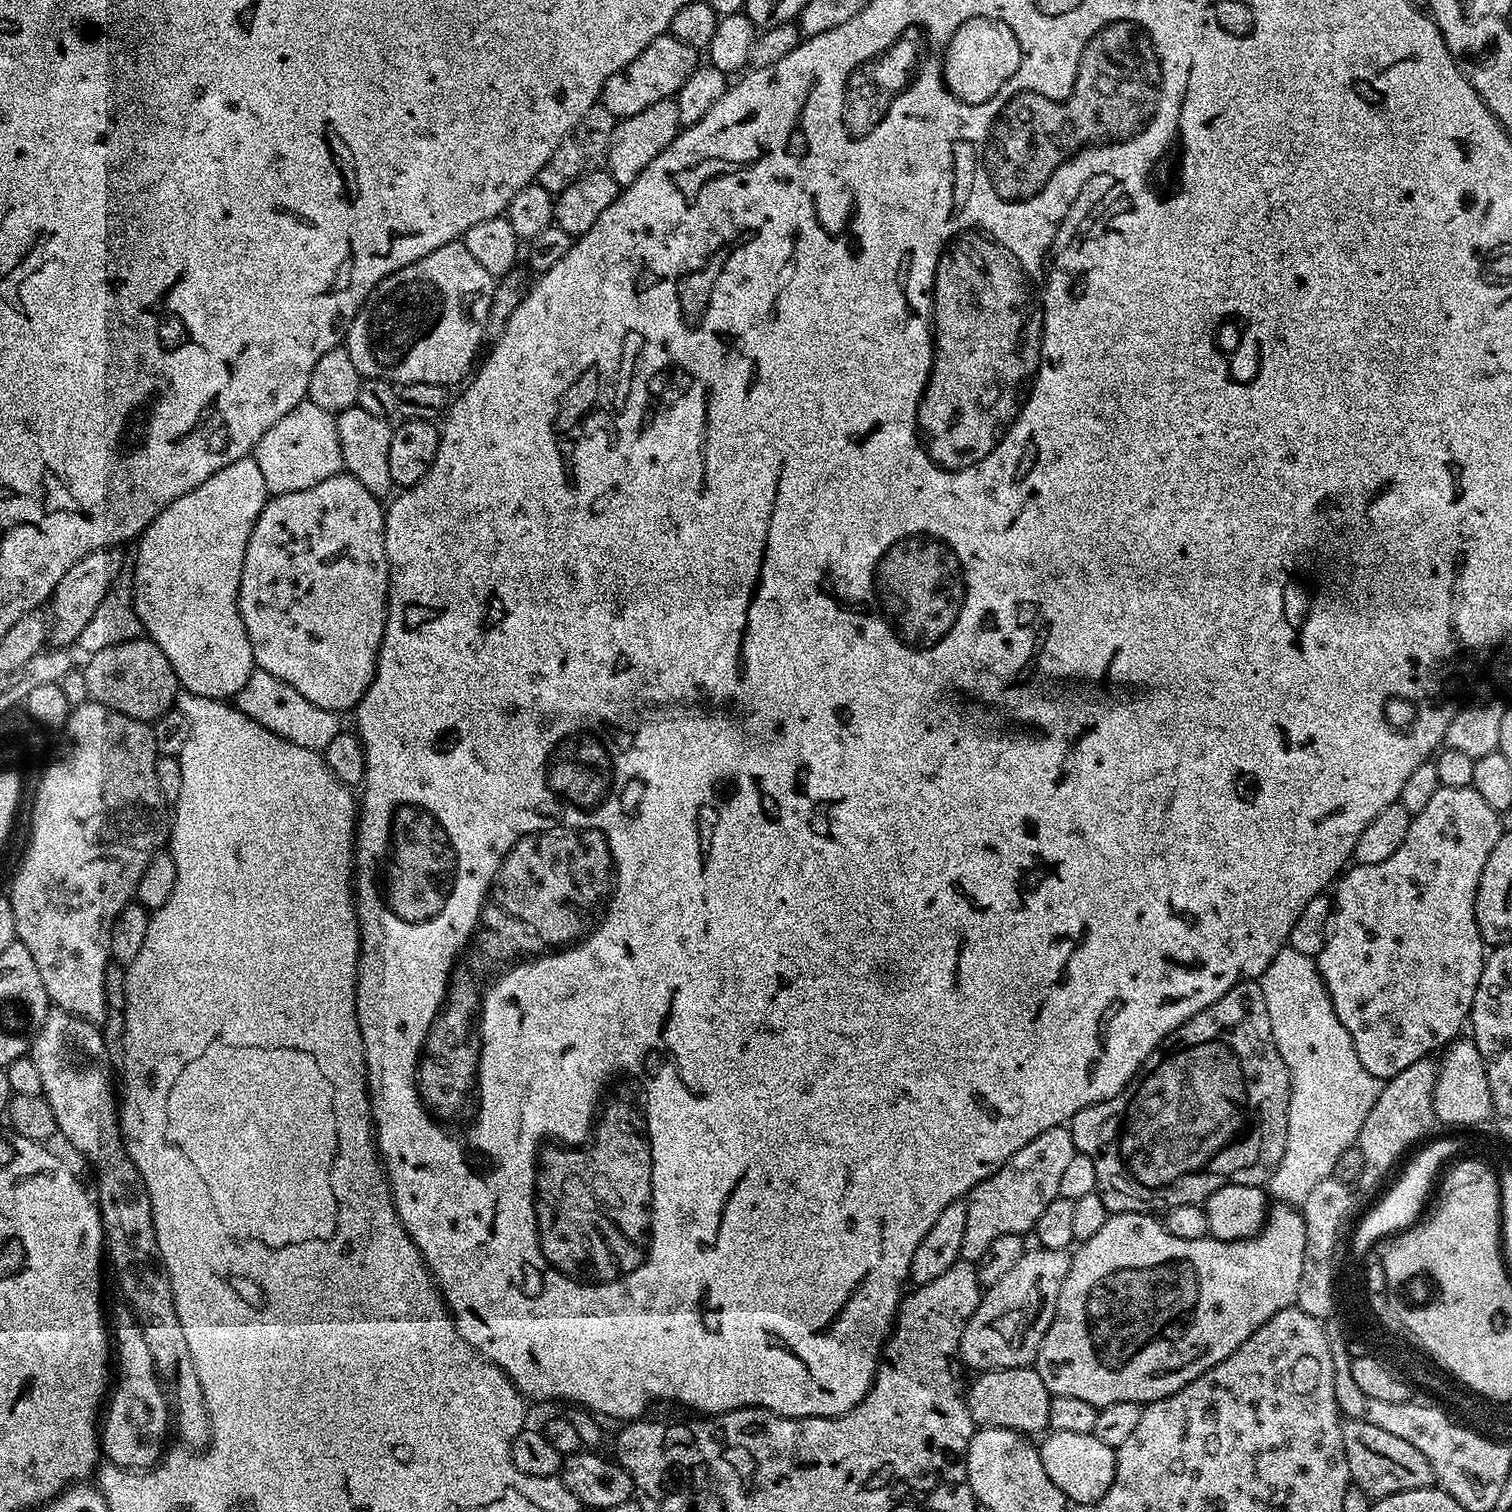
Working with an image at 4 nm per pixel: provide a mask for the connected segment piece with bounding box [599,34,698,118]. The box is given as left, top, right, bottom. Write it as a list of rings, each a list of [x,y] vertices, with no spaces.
[[[670,34],[654,38],[654,42],[650,42],[646,50],[638,54],[638,58],[634,58],[634,62],[618,70],[618,74],[610,74],[610,78],[606,78],[606,86],[600,91],[599,103],[604,104],[610,114],[623,118],[639,114],[646,110],[646,106],[654,106],[654,102],[673,99],[676,92],[682,90],[682,82],[694,74],[698,66],[696,56],[697,49],[686,46],[686,42],[678,42],[678,38]]]

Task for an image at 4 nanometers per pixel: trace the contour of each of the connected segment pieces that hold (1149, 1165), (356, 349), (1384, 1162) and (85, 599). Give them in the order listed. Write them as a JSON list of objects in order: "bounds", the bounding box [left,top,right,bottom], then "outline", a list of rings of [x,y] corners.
[{"bounds":[1070,980,1292,1214],"outline":[[[1241,980],[1230,990],[1226,990],[1226,994],[1218,998],[1218,1002],[1206,1006],[1206,1010],[1194,1014],[1194,1018],[1187,1020],[1177,1032],[1170,1033],[1160,1043],[1159,1048],[1155,1048],[1146,1058],[1136,1077],[1118,1094],[1114,1094],[1114,1098],[1103,1100],[1094,1106],[1086,1106],[1077,1116],[1072,1117],[1070,1127],[1077,1152],[1086,1154],[1094,1162],[1096,1191],[1099,1192],[1109,1213],[1163,1214],[1174,1206],[1203,1205],[1204,1201],[1210,1198],[1210,1194],[1214,1194],[1214,1190],[1222,1190],[1222,1186],[1227,1184],[1267,1185],[1278,1162],[1282,1162],[1288,1137],[1288,1107],[1291,1093],[1292,1079],[1288,1076],[1286,1062],[1282,1062],[1282,1054],[1278,1054],[1276,1049],[1262,986],[1256,980]]]},{"bounds":[346,243,496,386],"outline":[[[464,243],[438,246],[438,250],[426,254],[426,258],[418,258],[418,262],[387,276],[366,298],[346,337],[346,347],[354,366],[361,377],[390,380],[397,386],[414,382],[459,385],[473,371],[481,355],[480,343],[490,325],[496,285],[494,277],[470,255]]]},{"bounds":[1358,1058,1437,1189],"outline":[[[1425,1058],[1383,1081],[1378,1102],[1374,1102],[1374,1110],[1366,1114],[1366,1122],[1362,1122],[1360,1131],[1358,1147],[1366,1158],[1366,1170],[1359,1182],[1361,1189],[1374,1187],[1376,1179],[1386,1175],[1399,1162],[1400,1155],[1411,1144],[1419,1145],[1419,1140],[1431,1130],[1436,1120],[1434,1086],[1437,1071],[1437,1061]]]},{"bounds":[50,547,125,648],"outline":[[[119,547],[94,550],[94,554],[86,554],[86,558],[74,562],[74,566],[62,574],[62,582],[52,591],[50,601],[50,640],[55,647],[68,648],[79,641],[86,622],[90,622],[94,610],[102,606],[118,574],[125,571],[124,556],[120,552],[123,551]]]}]

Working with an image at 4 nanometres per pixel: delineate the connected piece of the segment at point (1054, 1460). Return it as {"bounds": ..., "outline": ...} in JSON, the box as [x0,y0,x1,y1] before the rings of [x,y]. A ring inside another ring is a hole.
{"bounds":[1039,1432,1116,1506],"outline":[[[1052,1432],[1043,1437],[1044,1444],[1039,1445],[1042,1466],[1046,1466],[1046,1474],[1050,1474],[1050,1482],[1062,1490],[1069,1501],[1076,1504],[1094,1506],[1110,1490],[1110,1482],[1114,1482],[1116,1469],[1116,1449],[1106,1446],[1106,1442],[1098,1442],[1092,1433],[1066,1434]]]}

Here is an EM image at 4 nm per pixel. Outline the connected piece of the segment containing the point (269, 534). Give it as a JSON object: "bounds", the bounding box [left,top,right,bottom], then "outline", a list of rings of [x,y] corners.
{"bounds":[240,474,388,714],"outline":[[[341,474],[334,478],[326,478],[326,482],[318,482],[318,486],[310,486],[310,490],[294,490],[294,494],[272,496],[265,504],[262,514],[258,514],[258,522],[250,534],[250,542],[246,546],[246,558],[242,566],[242,582],[240,583],[240,617],[246,626],[246,634],[250,638],[250,646],[254,654],[254,662],[259,671],[274,674],[274,678],[282,678],[286,686],[294,686],[306,702],[314,702],[314,706],[322,706],[322,710],[344,714],[344,711],[355,709],[360,699],[366,694],[370,682],[376,676],[376,659],[380,653],[380,643],[384,633],[384,623],[388,613],[388,559],[386,558],[386,542],[384,541],[384,513],[380,508],[381,501],[358,478]]]}

